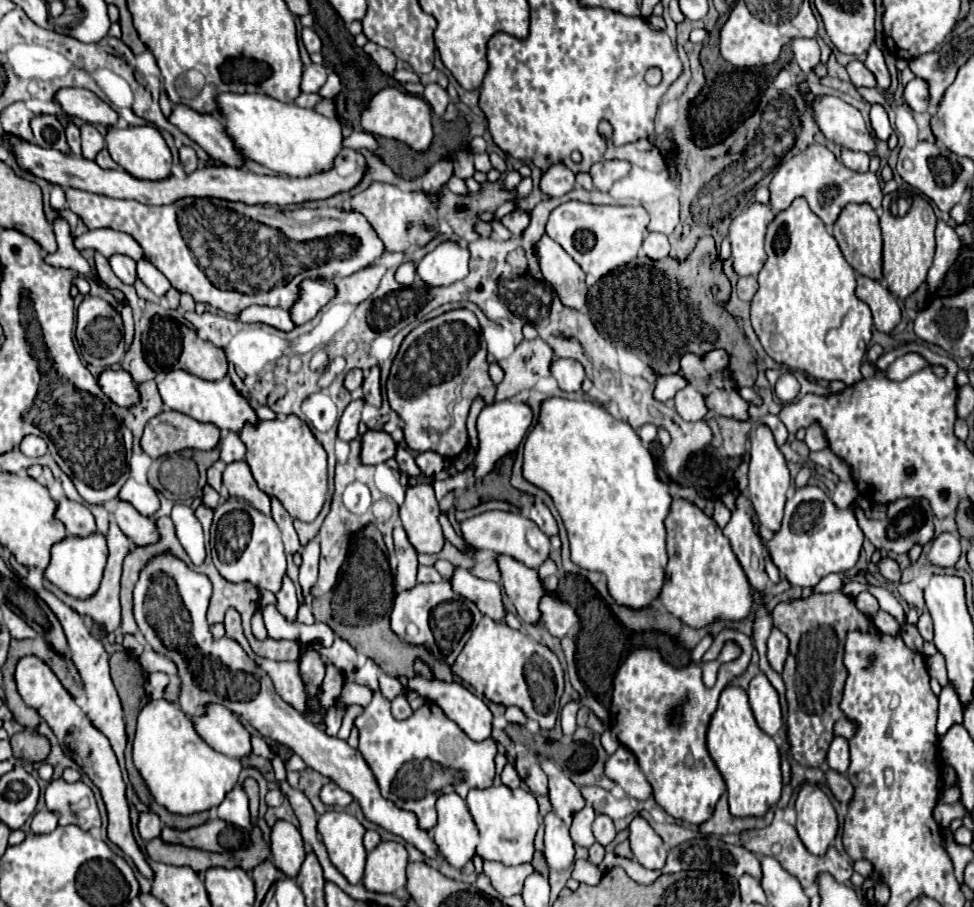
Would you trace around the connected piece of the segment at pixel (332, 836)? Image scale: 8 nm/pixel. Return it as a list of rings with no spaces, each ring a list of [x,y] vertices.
[[[326,811],[318,817],[318,833],[322,835],[332,865],[352,885],[360,883],[366,861],[366,849],[362,845],[366,829],[362,823],[346,811]]]

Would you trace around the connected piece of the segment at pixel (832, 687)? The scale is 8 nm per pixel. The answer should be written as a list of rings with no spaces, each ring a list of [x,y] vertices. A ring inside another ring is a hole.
[[[814,593],[806,599],[780,601],[774,607],[772,617],[774,627],[778,627],[790,639],[790,653],[782,677],[788,699],[788,741],[792,745],[792,759],[806,767],[820,767],[834,737],[832,727],[844,715],[838,707],[846,681],[842,663],[844,633],[848,629],[868,631],[872,623],[856,609],[854,599],[842,593]]]

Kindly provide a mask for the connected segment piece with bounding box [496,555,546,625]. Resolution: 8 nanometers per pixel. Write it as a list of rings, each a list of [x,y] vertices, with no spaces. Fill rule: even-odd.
[[[498,555],[498,565],[502,571],[502,587],[510,601],[514,603],[522,621],[538,625],[540,623],[540,599],[546,595],[546,589],[538,577],[536,569],[526,567],[524,563]]]

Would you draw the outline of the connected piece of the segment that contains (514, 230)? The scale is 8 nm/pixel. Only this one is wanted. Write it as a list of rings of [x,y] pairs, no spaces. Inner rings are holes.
[[[516,209],[516,211],[512,211],[512,213],[508,213],[508,215],[504,215],[501,219],[502,225],[514,235],[514,237],[520,237],[522,235],[522,231],[528,227],[528,223],[530,223],[530,215],[526,213],[526,211],[520,211],[520,209]]]

